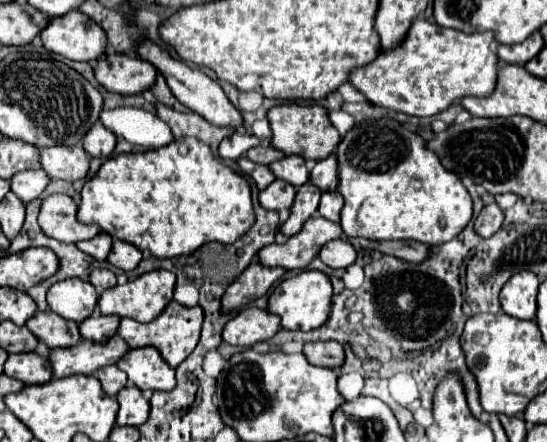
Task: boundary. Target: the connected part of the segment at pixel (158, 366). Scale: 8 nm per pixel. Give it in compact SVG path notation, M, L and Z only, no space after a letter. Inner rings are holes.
M137 348L129 350L125 358L117 364L129 376L139 390L163 390L169 392L175 388L175 370L161 358L155 348Z

